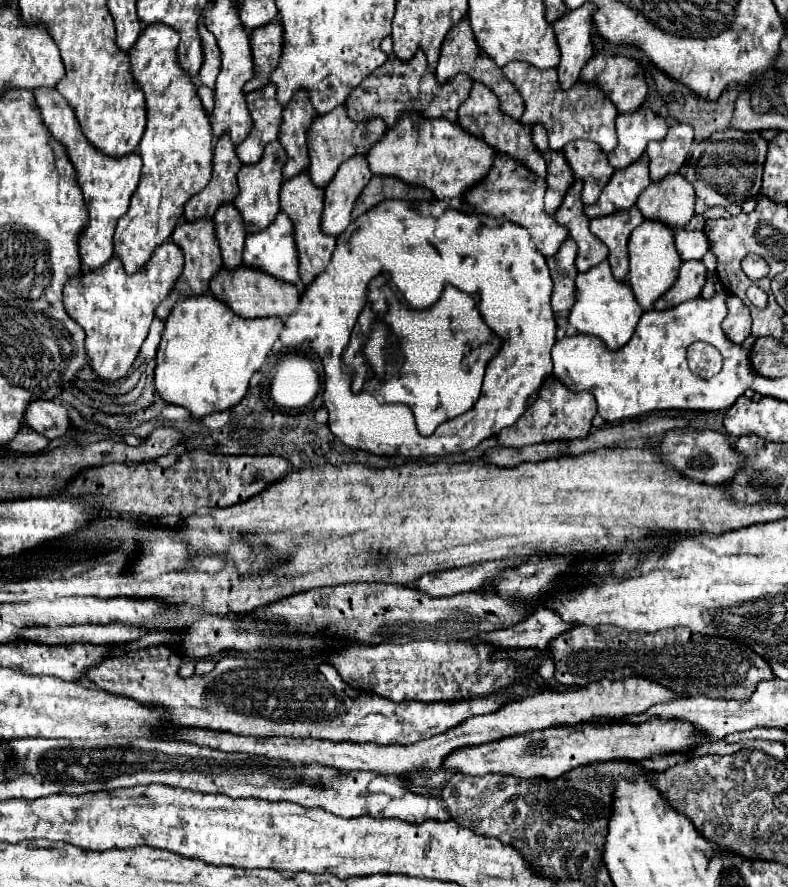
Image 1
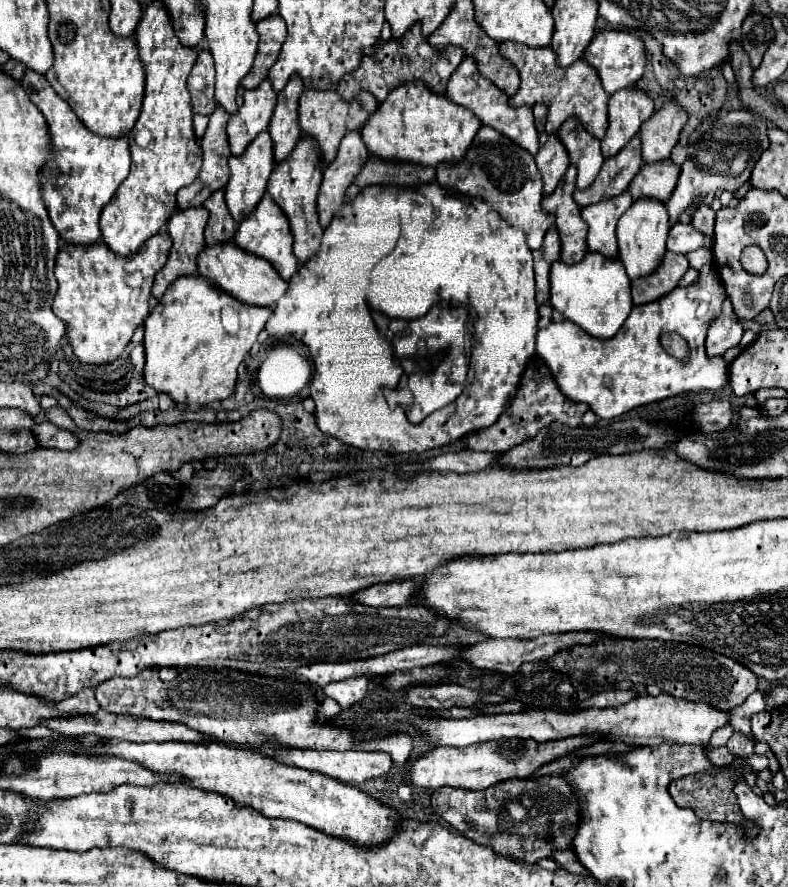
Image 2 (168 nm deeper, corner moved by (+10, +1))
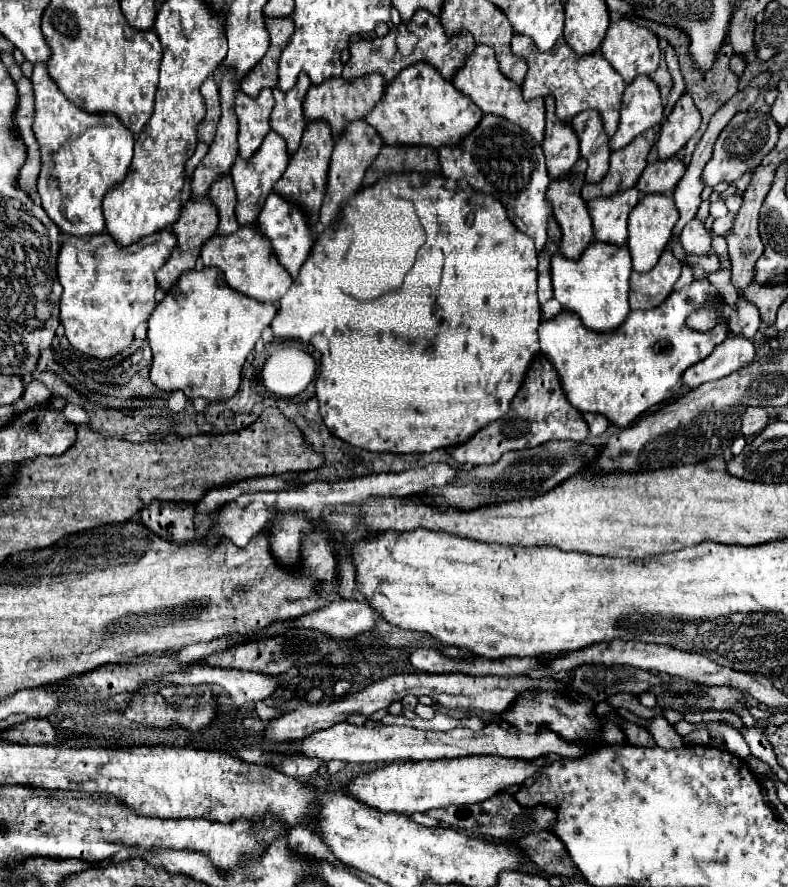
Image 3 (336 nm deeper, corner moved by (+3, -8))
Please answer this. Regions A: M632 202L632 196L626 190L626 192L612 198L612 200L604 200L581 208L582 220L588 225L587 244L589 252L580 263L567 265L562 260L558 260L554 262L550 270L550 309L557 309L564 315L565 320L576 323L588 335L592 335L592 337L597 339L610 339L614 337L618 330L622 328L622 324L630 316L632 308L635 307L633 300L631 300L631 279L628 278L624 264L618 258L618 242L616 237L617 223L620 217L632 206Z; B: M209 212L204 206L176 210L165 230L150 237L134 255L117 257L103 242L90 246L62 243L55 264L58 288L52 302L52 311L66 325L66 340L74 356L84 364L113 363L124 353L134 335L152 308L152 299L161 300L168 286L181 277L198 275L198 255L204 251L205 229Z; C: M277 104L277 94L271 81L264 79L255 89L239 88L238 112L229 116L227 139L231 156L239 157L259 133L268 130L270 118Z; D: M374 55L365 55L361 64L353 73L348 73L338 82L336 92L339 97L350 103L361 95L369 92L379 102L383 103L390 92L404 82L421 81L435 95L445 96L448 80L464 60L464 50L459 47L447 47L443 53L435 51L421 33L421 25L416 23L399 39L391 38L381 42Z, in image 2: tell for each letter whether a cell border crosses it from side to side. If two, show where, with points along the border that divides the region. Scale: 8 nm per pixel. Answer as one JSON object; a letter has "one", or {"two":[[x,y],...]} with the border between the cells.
{"A":{"two":[[589,252],[600,252],[604,256],[617,258]]},"B":{"two":[[165,229],[172,244],[165,263],[152,279],[150,289],[150,296],[152,298]]},"C":"one","D":"one"}

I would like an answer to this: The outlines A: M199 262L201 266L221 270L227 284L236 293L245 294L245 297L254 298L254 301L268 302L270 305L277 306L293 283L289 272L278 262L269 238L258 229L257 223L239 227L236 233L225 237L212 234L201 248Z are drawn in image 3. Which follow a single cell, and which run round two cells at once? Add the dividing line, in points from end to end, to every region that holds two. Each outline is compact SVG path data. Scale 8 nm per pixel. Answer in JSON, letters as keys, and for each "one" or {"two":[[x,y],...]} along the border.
{"A":"one"}

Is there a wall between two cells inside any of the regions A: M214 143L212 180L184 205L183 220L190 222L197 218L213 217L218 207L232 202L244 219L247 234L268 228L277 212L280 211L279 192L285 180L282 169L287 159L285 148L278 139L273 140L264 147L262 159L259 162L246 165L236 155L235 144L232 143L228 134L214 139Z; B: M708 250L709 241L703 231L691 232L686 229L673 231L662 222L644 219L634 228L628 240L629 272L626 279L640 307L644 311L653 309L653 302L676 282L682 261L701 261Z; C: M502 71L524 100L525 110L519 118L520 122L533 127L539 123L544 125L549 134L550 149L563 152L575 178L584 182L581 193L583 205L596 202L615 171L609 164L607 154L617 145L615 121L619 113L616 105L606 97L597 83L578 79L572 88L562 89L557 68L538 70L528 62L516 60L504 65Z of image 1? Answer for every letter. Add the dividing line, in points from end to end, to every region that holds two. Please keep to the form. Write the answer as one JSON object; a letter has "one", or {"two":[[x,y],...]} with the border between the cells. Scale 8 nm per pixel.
{"A":{"two":[[243,164],[236,174],[238,193],[232,201]]},"B":{"two":[[675,231],[675,248],[683,260]]},"C":{"two":[[561,151],[569,141],[580,138],[590,139],[595,142],[606,155]]}}

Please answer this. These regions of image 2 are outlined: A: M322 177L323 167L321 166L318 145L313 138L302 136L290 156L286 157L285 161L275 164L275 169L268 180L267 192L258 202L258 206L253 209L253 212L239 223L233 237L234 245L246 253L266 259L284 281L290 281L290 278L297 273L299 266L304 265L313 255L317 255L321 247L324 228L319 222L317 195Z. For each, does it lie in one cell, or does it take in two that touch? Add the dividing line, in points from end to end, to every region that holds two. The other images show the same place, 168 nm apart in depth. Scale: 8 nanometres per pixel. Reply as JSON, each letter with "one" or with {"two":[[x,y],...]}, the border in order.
{"A":{"two":[[267,191],[288,221],[292,235],[292,252],[298,266]]}}

